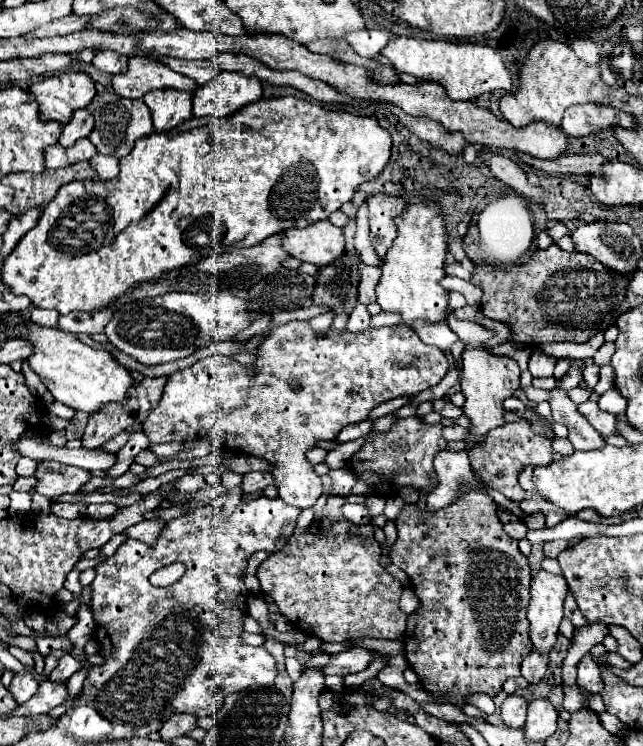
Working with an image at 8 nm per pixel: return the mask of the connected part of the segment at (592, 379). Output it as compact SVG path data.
M591 364L591 366L585 366L583 368L583 380L589 388L593 388L597 382L599 382L599 366L597 364Z

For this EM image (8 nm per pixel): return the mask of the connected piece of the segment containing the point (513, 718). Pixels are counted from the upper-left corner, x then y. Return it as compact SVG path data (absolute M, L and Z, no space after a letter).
M509 694L501 706L501 720L509 728L521 728L527 716L527 700L519 694Z

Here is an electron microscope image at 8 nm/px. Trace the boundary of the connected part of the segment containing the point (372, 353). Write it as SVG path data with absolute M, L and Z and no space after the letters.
M287 322L275 330L271 330L267 334L267 338L261 342L259 350L257 350L257 362L255 362L255 370L249 370L249 368L243 368L235 358L231 356L209 356L209 358L203 358L199 362L195 362L193 366L185 368L185 370L179 370L179 372L173 372L169 378L167 378L167 384L163 388L163 396L157 404L157 408L153 408L153 412L149 414L149 418L143 422L143 432L145 436L151 440L151 442L189 442L189 440L195 440L195 438L208 438L213 444L215 449L222 451L241 452L241 454L253 454L253 456L263 456L271 462L275 462L275 470L273 470L273 476L277 478L277 490L279 490L279 498L285 502L285 504L291 504L299 510L305 510L305 508L311 508L317 498L321 496L323 488L321 488L321 478L315 474L313 466L305 460L305 450L307 448L313 448L315 446L315 440L335 440L337 434L353 424L353 422L363 422L367 420L369 412L379 406L381 402L385 400L391 400L391 398L399 398L399 396L415 396L419 394L421 390L427 390L435 384L439 384L447 372L449 364L447 364L447 356L445 352L441 352L439 348L433 348L433 346L427 346L427 344L421 344L421 340L417 340L417 334L407 328L405 324L397 324L397 326L385 326L385 328L367 328L359 334L351 334L351 332L333 332L329 330L323 338L317 338L313 336L313 330L307 322Z

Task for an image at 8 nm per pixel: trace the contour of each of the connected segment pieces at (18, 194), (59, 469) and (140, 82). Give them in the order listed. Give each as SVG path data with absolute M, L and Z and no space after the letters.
M77 162L67 168L59 170L45 170L41 174L21 172L9 176L9 186L13 186L15 196L13 202L7 206L7 212L13 216L23 214L29 208L41 208L51 202L57 190L73 180L93 180L97 174L93 172L89 162Z
M49 460L39 464L35 478L37 478L35 490L47 498L53 498L67 492L79 492L93 478L93 474L83 468L73 468Z
M133 56L129 58L129 70L125 74L114 75L112 88L119 96L141 98L151 90L175 88L175 90L195 92L201 86L197 86L187 76L181 76L179 72L173 72L163 62L143 58L143 56Z

